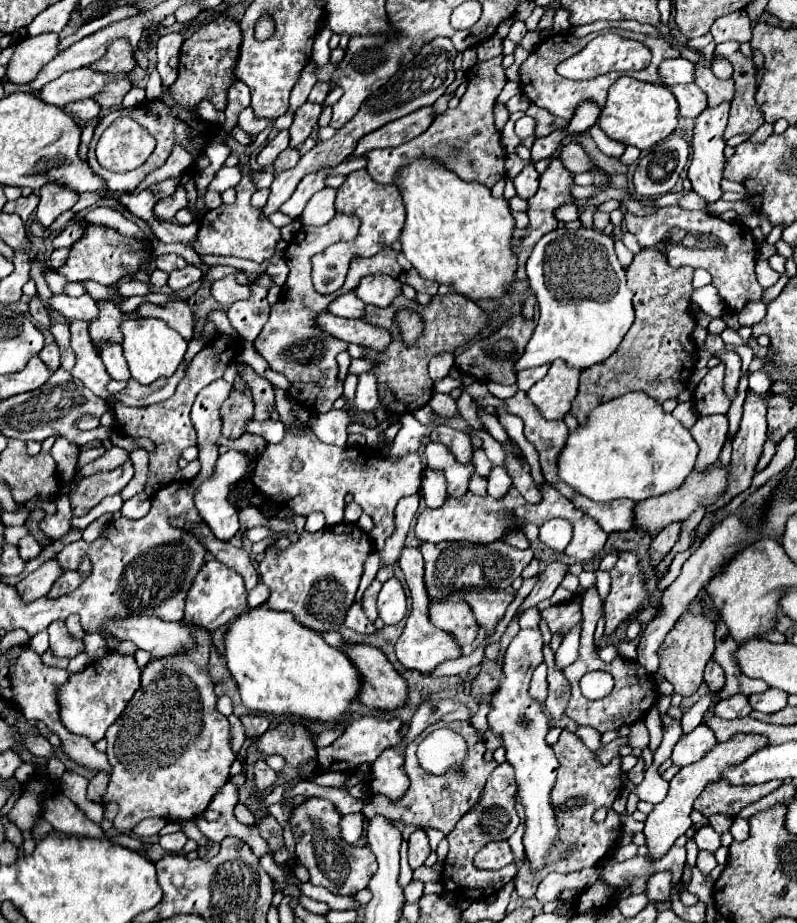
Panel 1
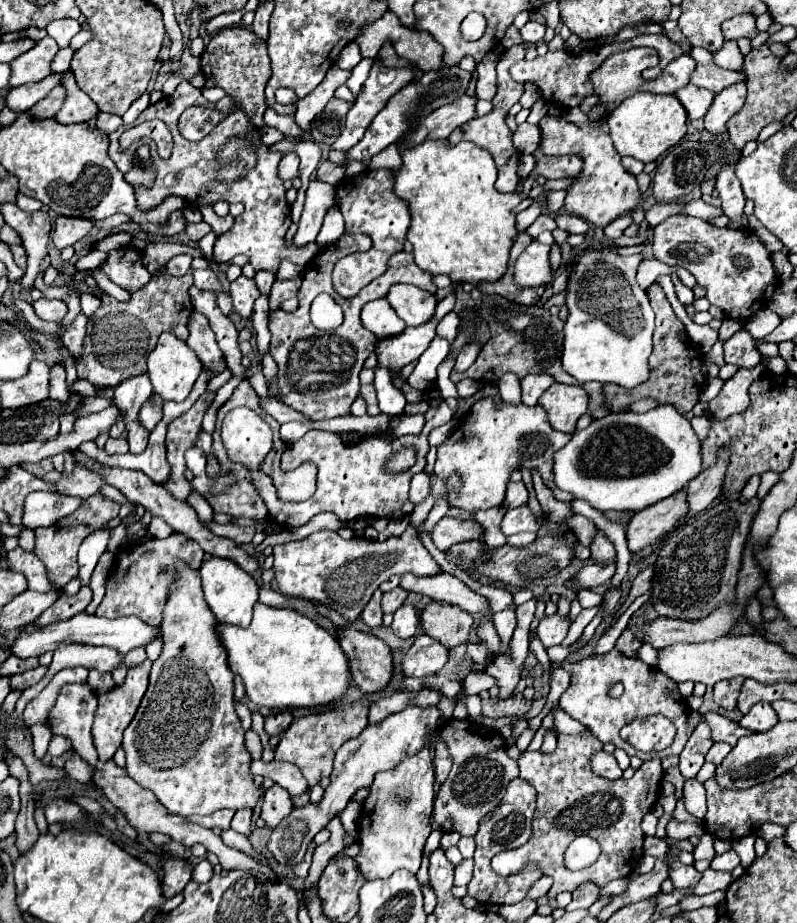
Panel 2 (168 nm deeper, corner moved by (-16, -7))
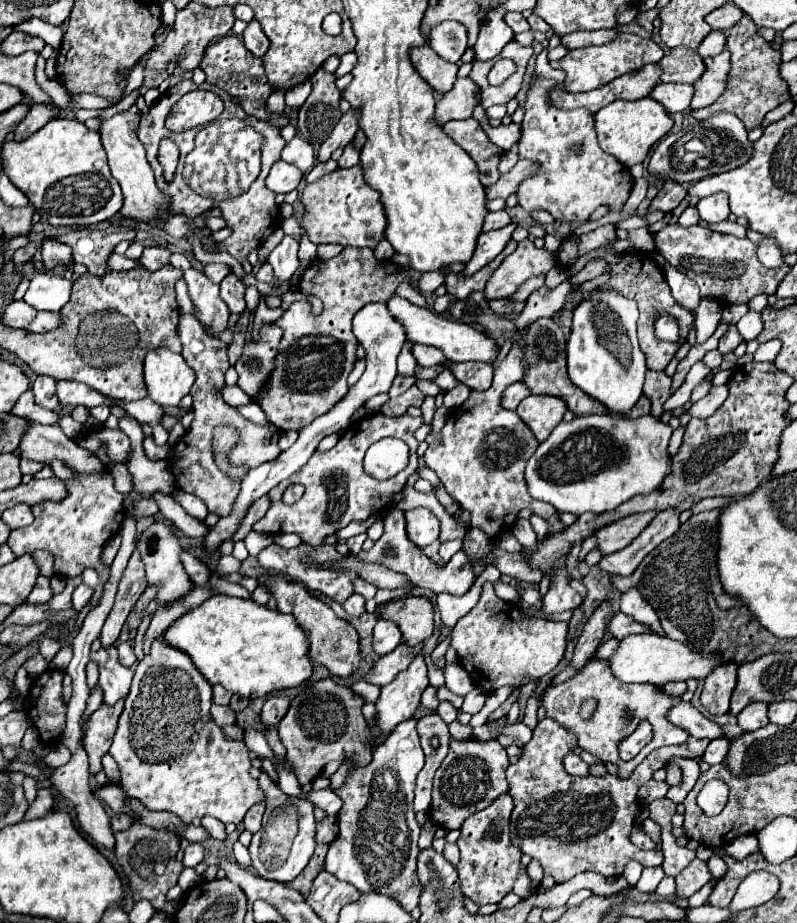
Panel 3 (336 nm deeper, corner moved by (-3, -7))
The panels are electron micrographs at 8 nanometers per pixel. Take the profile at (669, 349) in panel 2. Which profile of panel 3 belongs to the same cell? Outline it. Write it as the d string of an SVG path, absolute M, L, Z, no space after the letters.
M647 370L645 378L645 388L643 394L651 400L651 414L661 418L663 414L663 404L671 398L673 378L665 374L665 370Z

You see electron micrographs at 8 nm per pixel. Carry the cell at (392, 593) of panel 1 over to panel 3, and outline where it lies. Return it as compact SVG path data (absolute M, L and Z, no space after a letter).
M377 620L375 630L373 630L373 650L377 654L387 654L393 652L401 644L401 630L395 622L391 620Z

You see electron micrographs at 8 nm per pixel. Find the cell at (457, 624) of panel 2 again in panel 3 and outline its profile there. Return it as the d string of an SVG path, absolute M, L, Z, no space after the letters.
M405 596L381 606L381 618L399 624L403 642L417 646L435 632L435 606L423 596Z

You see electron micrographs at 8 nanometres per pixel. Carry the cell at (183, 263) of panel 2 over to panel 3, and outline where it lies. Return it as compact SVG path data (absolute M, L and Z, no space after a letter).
M145 248L141 262L147 270L161 270L169 264L169 258L171 258L171 250L167 248Z

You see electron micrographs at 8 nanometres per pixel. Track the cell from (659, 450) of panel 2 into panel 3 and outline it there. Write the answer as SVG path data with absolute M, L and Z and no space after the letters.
M647 414L639 418L617 418L617 416L577 416L571 422L561 422L551 436L539 444L535 454L527 462L525 478L529 494L537 500L553 504L559 512L583 514L583 512L607 512L615 506L631 500L637 494L651 494L657 490L665 476L671 472L669 438L673 428L659 418Z

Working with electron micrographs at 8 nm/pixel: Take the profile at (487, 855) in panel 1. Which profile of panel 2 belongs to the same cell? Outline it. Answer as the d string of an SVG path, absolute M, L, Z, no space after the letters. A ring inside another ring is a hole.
M590 732L584 734L558 734L558 746L554 752L524 752L518 760L520 778L536 788L536 812L532 824L530 840L512 852L500 852L492 860L492 868L510 876L522 870L522 864L536 862L546 876L554 878L554 886L548 896L554 898L558 892L573 892L584 882L594 882L598 887L608 882L628 877L633 871L632 866L642 858L642 842L644 832L640 822L646 812L658 800L660 780L664 776L660 758L652 758L644 762L630 780L604 780L596 776L590 768L590 756L602 750L602 742ZM546 756L546 758L544 758ZM578 828L590 828L588 836L596 838L602 852L598 860L577 872L570 872L564 866L566 846L578 838ZM606 869L606 877L604 870Z

